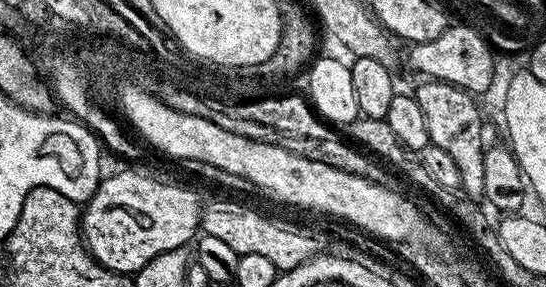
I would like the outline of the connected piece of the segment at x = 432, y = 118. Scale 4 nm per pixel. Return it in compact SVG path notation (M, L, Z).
M428 78L413 91L421 113L425 113L425 126L429 128L430 143L445 149L461 173L461 191L467 197L482 196L485 189L485 142L483 143L483 115L475 104L472 92L455 87L444 80Z

